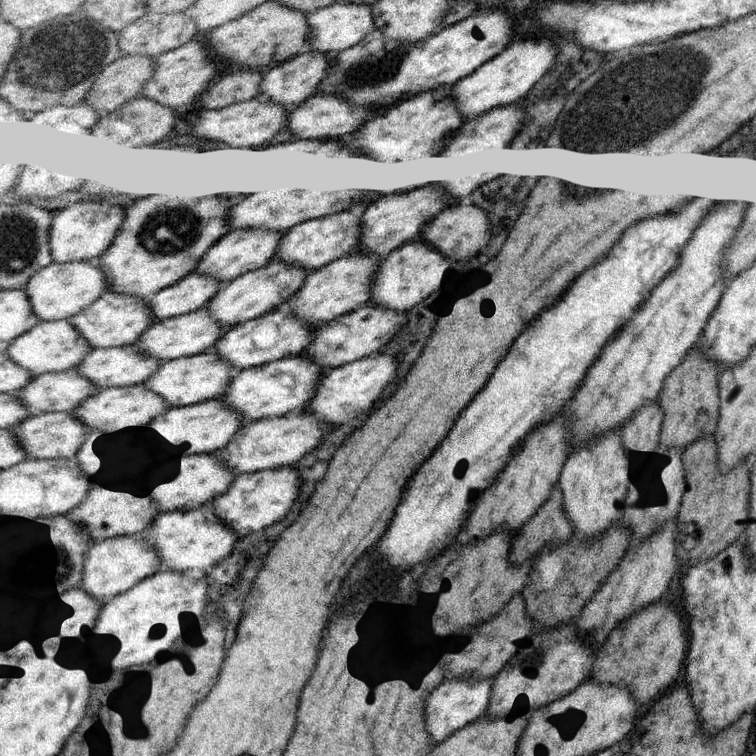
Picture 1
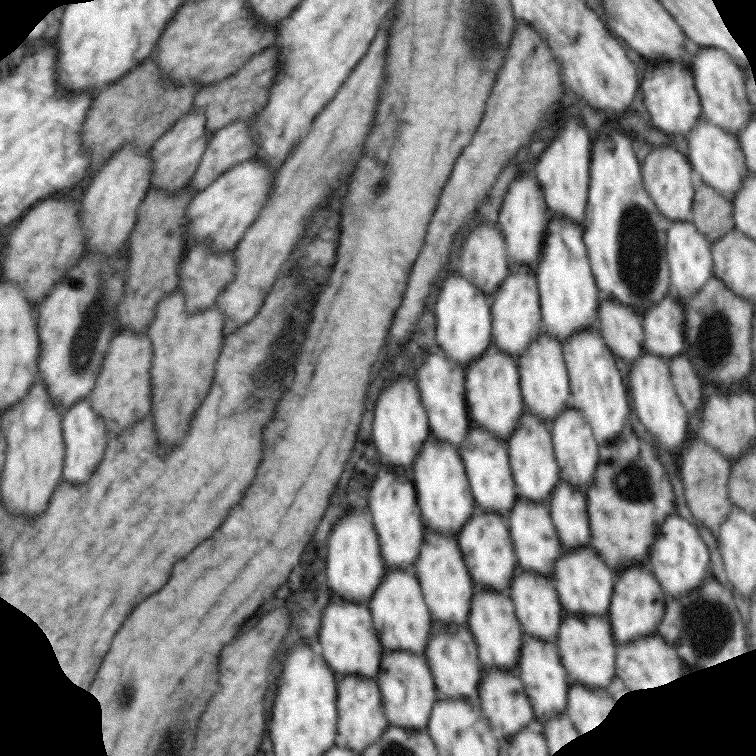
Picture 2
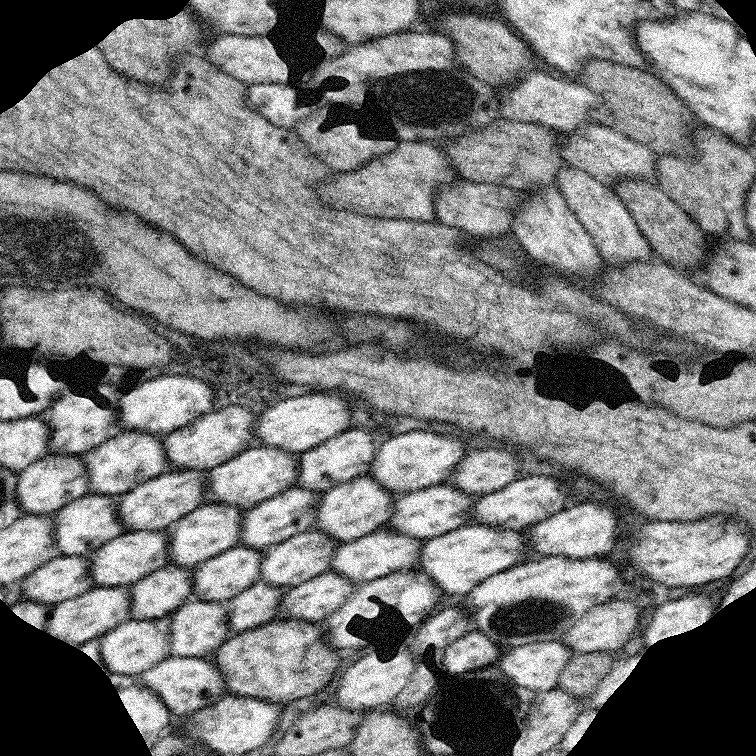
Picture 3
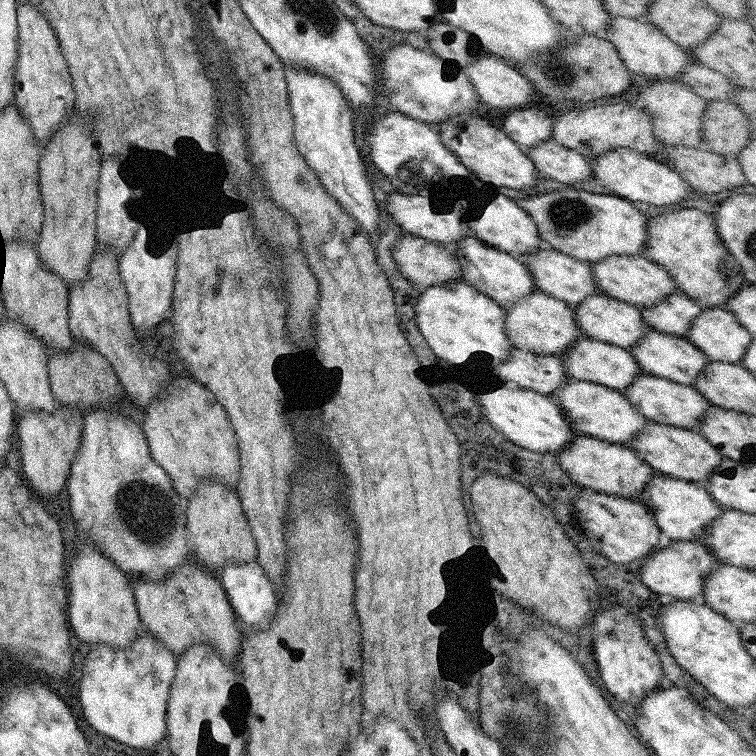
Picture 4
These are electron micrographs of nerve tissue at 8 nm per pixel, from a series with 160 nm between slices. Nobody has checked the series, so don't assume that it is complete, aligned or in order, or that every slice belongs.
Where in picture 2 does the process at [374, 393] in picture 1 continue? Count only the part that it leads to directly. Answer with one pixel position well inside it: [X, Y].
[400, 425]

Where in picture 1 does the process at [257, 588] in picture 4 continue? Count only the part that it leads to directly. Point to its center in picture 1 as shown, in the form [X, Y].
[455, 704]

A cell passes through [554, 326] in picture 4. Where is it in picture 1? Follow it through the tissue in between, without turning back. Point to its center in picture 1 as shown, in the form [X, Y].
[339, 287]

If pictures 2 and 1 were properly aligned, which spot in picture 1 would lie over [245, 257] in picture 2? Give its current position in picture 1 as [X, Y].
[548, 447]

